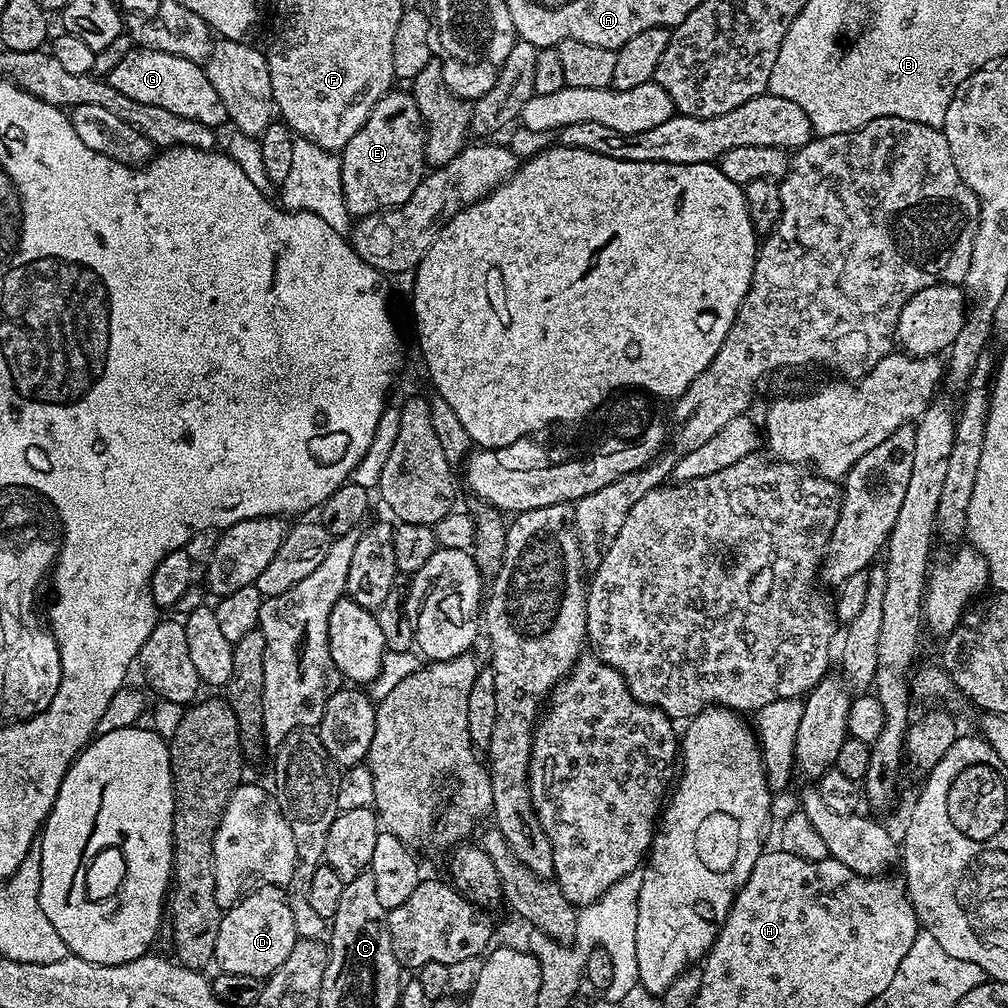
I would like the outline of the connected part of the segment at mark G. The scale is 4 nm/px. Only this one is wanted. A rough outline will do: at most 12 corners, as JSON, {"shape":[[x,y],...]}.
{"shape":[[136,46],[106,79],[118,94],[214,129],[227,121],[207,71]]}

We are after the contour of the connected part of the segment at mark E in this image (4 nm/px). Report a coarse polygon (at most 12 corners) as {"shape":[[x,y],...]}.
{"shape":[[390,90],[339,153],[349,217],[398,208],[426,175],[411,91]]}

